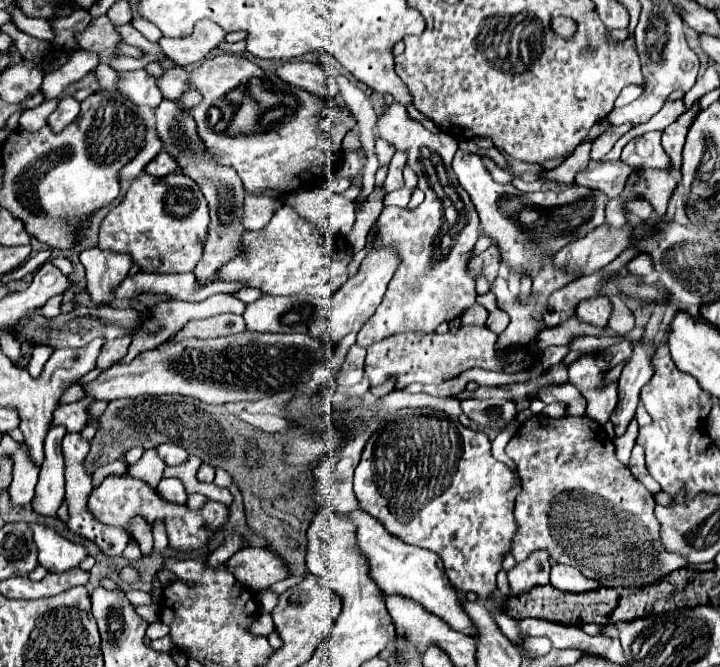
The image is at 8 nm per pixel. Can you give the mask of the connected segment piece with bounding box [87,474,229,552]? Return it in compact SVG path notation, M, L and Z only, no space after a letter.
M109 474L109 476L105 476L105 480L97 488L91 490L91 494L87 498L87 510L101 524L123 528L129 534L131 540L135 540L133 534L131 534L131 520L133 518L141 516L151 528L159 520L159 522L165 524L167 538L169 538L169 548L173 548L177 552L193 552L193 550L207 548L209 542L211 542L211 538L219 530L223 530L223 526L227 524L227 518L229 518L229 506L225 506L223 502L209 500L209 502L203 504L203 508L191 510L185 504L173 504L173 502L165 500L145 480L133 478L131 474L123 474L123 476Z

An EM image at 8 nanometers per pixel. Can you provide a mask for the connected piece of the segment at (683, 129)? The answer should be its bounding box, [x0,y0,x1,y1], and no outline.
[661,110,693,168]

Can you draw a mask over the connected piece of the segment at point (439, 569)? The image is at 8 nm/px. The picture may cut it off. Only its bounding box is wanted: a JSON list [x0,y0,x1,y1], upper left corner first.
[347,508,475,636]

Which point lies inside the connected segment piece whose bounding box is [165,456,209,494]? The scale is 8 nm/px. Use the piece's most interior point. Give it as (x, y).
(185, 472)

